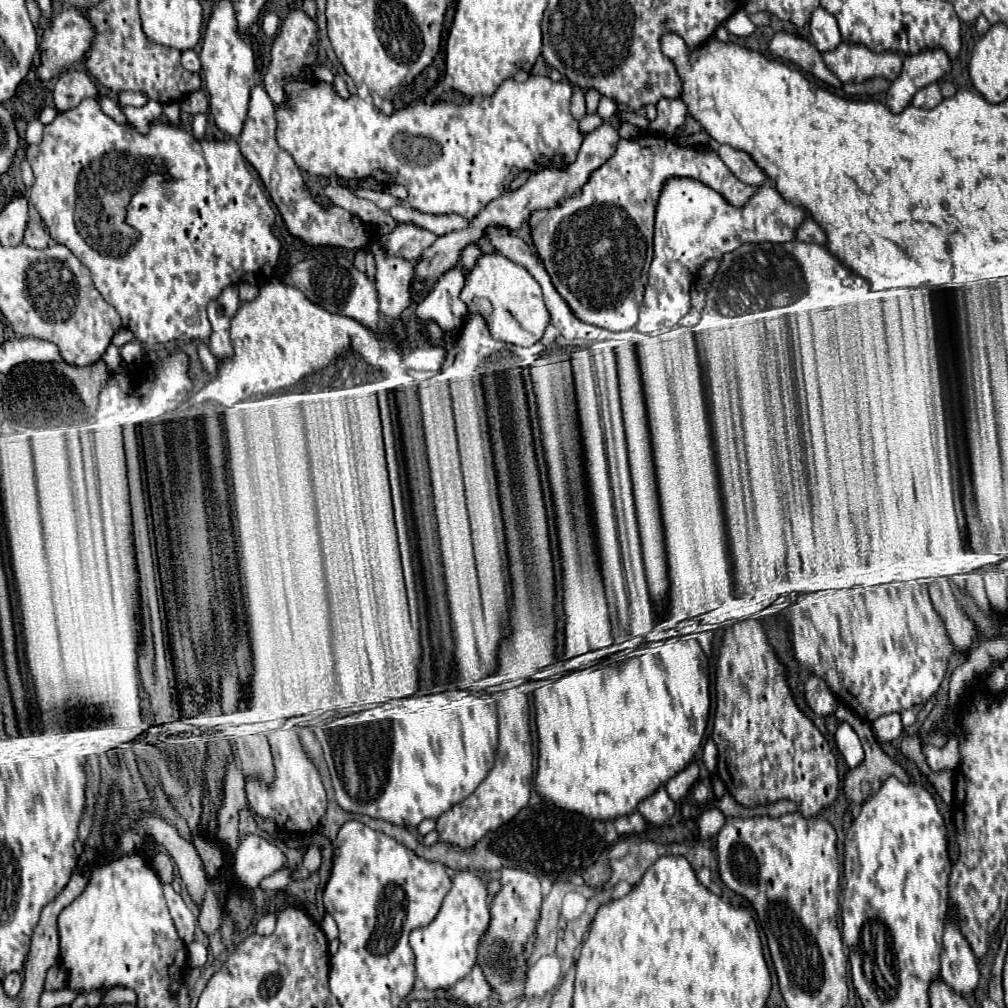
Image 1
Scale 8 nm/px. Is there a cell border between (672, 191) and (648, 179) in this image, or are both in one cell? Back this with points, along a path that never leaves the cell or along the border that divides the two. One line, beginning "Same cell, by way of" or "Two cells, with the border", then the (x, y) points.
Two cells, with the border (654, 243), (655, 208), (662, 185), (670, 177), (689, 177), (700, 180), (703, 184), (709, 185), (713, 190), (720, 192), (726, 199)

